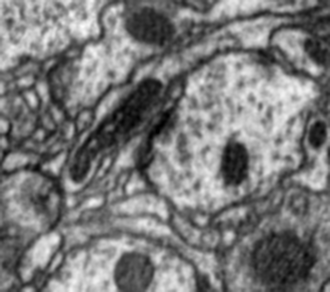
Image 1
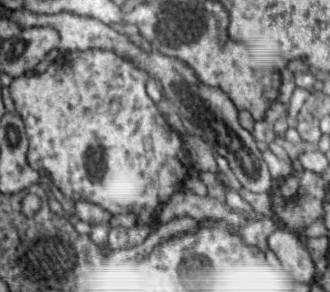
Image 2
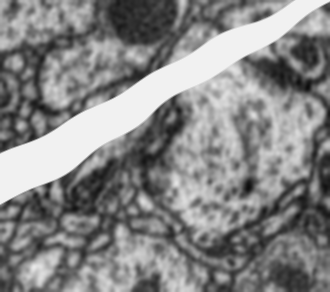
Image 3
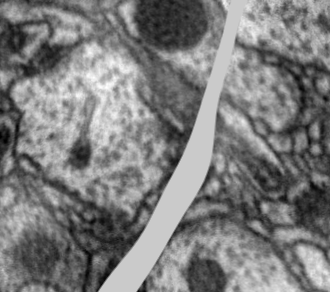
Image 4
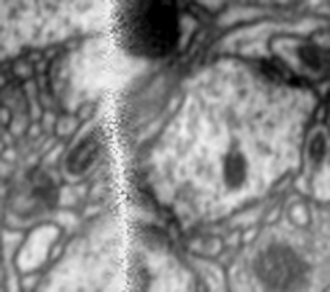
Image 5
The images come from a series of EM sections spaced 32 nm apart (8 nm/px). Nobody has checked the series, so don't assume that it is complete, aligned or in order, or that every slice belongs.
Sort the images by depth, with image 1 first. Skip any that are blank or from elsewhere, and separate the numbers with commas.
1, 2, 5, 4, 3

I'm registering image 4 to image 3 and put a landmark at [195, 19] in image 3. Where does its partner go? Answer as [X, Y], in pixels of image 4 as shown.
[111, 25]

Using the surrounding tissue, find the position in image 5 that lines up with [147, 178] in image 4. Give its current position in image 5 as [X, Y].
[169, 192]

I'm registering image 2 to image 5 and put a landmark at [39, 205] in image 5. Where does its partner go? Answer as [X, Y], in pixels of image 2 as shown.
[290, 213]

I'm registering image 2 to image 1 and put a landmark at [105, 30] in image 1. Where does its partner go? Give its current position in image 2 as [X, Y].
[224, 30]

